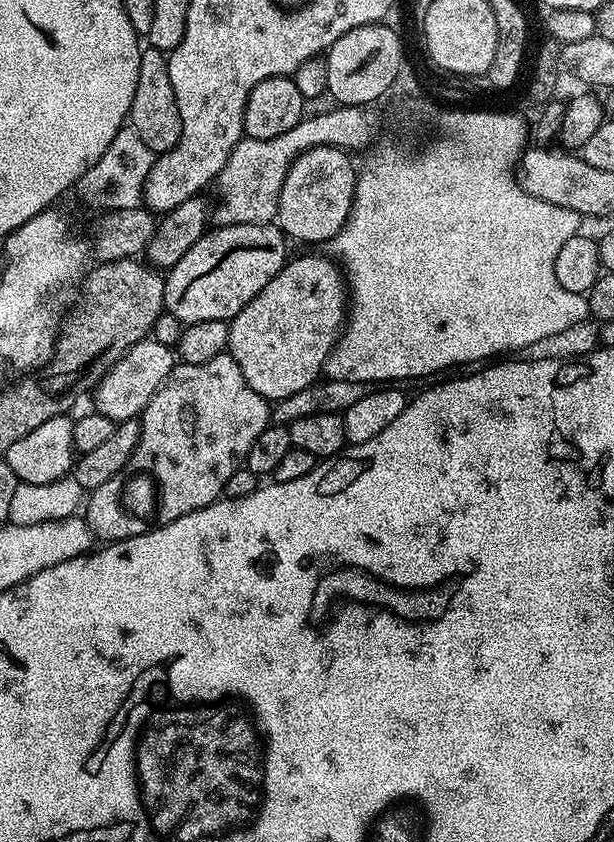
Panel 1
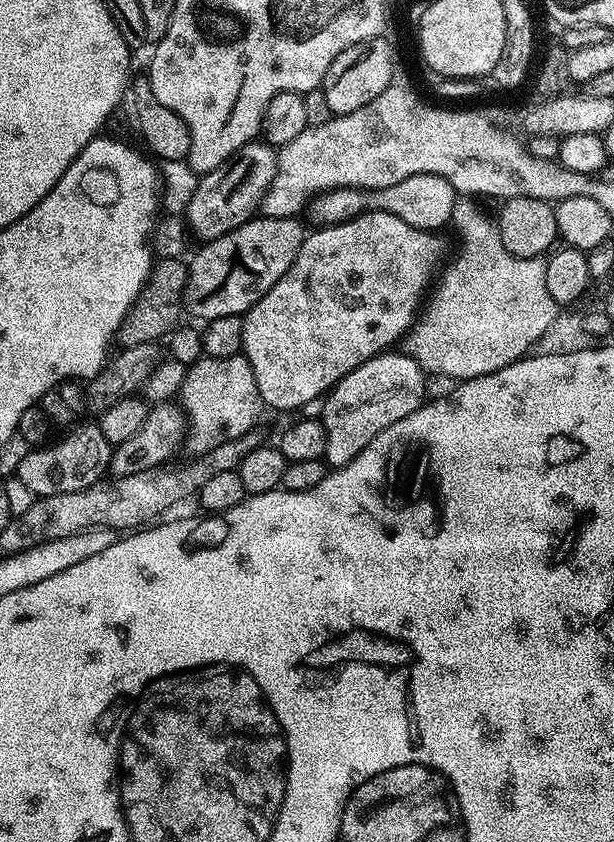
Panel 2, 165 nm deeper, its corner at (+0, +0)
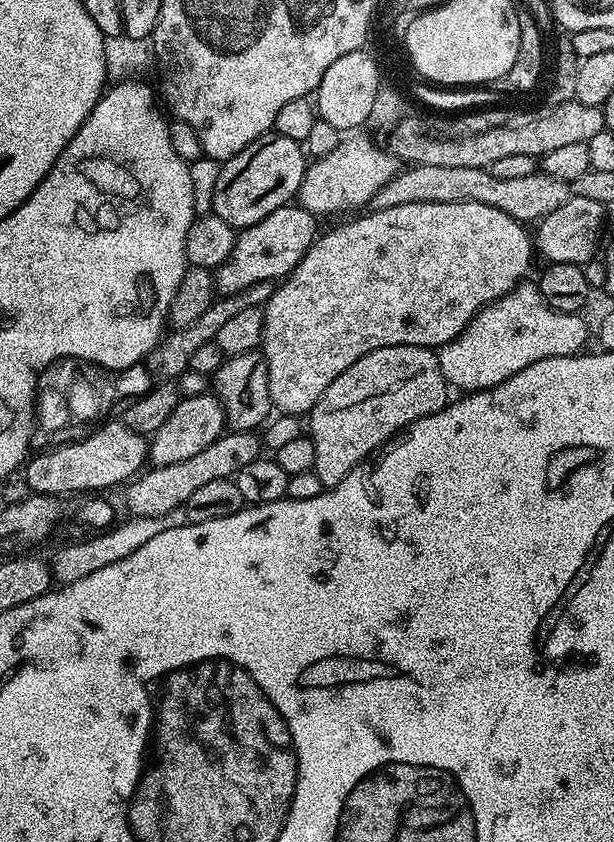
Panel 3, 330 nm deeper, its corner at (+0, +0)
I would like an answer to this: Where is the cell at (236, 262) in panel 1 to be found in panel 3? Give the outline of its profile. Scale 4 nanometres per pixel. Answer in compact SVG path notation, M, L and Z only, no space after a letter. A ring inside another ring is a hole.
M285 206L274 210L262 222L243 229L236 237L230 258L221 268L215 269L216 287L221 293L241 292L258 282L279 282L291 274L294 266L306 254L318 235L317 217L299 206Z

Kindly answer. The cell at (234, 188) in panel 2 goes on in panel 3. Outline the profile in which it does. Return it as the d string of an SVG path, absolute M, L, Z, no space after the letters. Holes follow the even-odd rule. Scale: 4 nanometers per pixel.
M276 131L259 136L246 150L220 164L214 186L211 211L232 228L243 230L262 222L274 210L291 205L297 199L306 167L301 141L282 138Z

